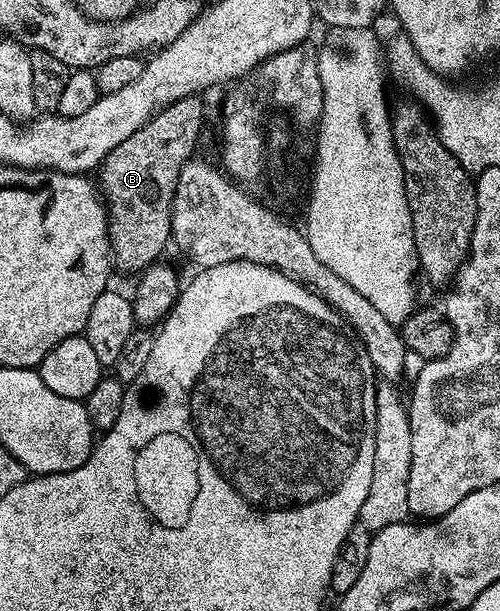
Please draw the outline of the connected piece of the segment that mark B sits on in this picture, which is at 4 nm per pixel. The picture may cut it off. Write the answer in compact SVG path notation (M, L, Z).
M200 97L175 100L143 128L131 132L119 148L101 161L99 189L105 199L109 215L109 248L112 261L121 270L134 276L154 265L165 249L170 248L172 232L172 204L179 184L181 167L198 152L201 125L205 110Z

